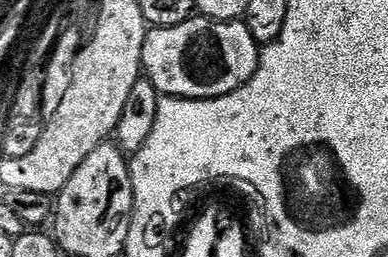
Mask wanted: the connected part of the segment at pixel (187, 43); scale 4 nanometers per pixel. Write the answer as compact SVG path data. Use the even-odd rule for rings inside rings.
M194 16L183 24L174 26L158 26L150 29L143 44L144 77L157 89L157 93L170 98L218 98L235 92L243 84L247 84L255 76L257 65L261 59L259 44L251 36L244 21L217 22L214 18Z

